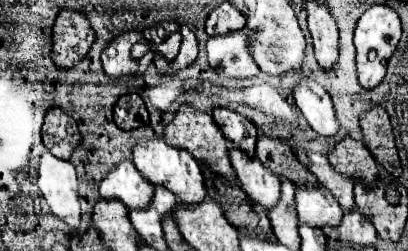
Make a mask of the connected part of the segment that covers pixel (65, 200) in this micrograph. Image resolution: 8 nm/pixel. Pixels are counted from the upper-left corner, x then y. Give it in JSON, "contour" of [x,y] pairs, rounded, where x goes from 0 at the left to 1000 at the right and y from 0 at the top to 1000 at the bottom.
{"contour":[[[123,606],[98,629],[93,741],[113,789],[132,861],[176,908],[196,892],[196,789],[191,789],[191,709],[176,645],[147,637]]]}

